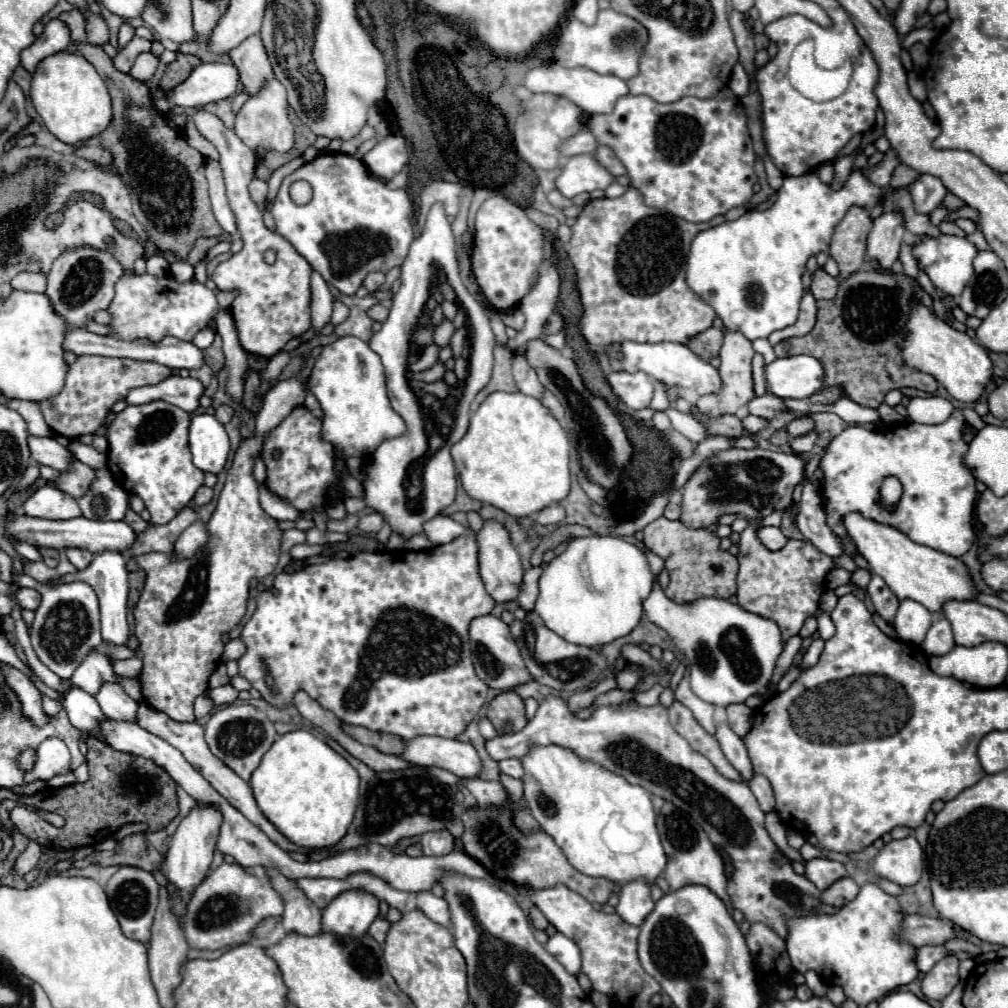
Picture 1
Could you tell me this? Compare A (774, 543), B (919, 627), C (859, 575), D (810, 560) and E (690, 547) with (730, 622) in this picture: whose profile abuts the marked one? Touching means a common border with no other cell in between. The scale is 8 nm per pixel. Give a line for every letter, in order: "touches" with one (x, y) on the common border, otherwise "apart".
A: apart
B: apart
C: apart
D: touches (761, 617)
E: touches (695, 600)

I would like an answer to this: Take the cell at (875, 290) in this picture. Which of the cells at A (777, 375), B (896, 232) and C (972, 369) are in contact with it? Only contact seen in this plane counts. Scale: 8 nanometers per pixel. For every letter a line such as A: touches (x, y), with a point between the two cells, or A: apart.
A: touches (813, 357)
B: touches (883, 270)
C: touches (902, 353)

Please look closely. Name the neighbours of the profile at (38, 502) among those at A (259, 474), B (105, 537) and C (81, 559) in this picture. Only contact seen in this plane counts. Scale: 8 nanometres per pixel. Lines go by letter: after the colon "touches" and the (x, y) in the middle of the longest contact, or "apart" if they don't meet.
A: apart
B: touches (49, 519)
C: apart

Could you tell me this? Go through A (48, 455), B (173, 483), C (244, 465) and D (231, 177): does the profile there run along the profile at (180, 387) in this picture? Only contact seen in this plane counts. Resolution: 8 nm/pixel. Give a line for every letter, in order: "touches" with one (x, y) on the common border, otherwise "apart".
A: apart
B: touches (163, 401)
C: apart
D: apart

